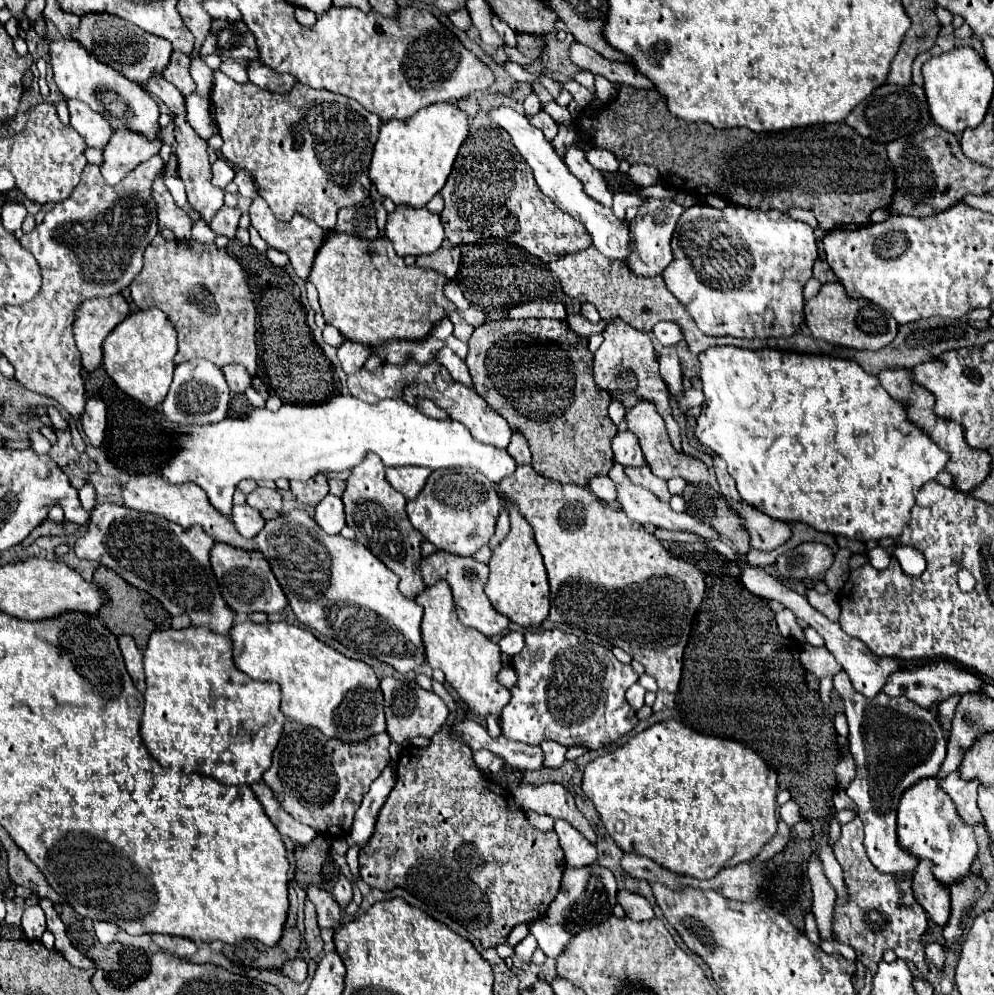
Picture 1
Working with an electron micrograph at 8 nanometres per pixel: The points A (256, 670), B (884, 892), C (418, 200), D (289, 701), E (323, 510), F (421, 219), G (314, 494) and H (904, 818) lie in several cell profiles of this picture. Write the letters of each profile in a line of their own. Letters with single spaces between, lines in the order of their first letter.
A D
B
C
E
F
G
H

